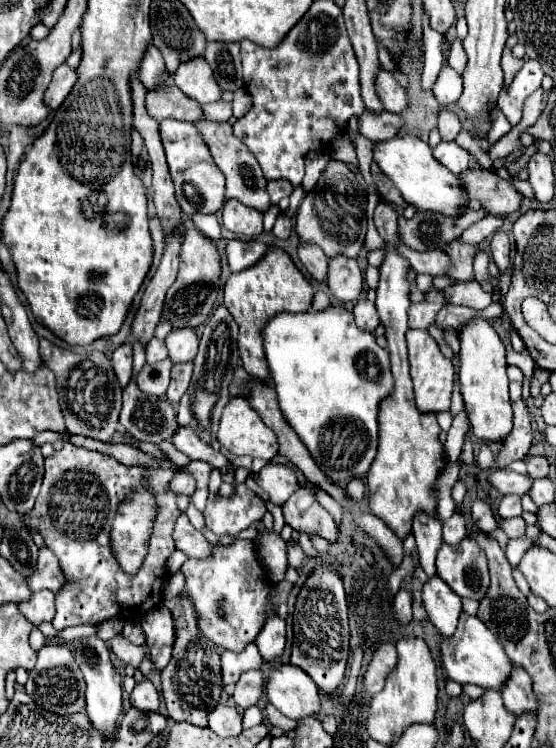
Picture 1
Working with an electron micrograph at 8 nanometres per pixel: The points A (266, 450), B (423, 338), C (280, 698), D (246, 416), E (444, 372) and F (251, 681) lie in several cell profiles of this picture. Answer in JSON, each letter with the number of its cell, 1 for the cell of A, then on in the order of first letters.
{"A":1,"B":2,"C":3,"D":1,"E":2,"F":4}

